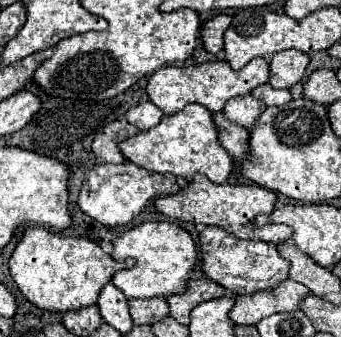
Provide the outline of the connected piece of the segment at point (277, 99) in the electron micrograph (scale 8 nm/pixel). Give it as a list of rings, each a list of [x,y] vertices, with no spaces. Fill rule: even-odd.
[[[263,84],[263,86],[257,86],[253,92],[251,92],[257,100],[265,102],[265,106],[283,106],[291,100],[291,92],[289,90],[275,90],[271,88],[269,84]]]

